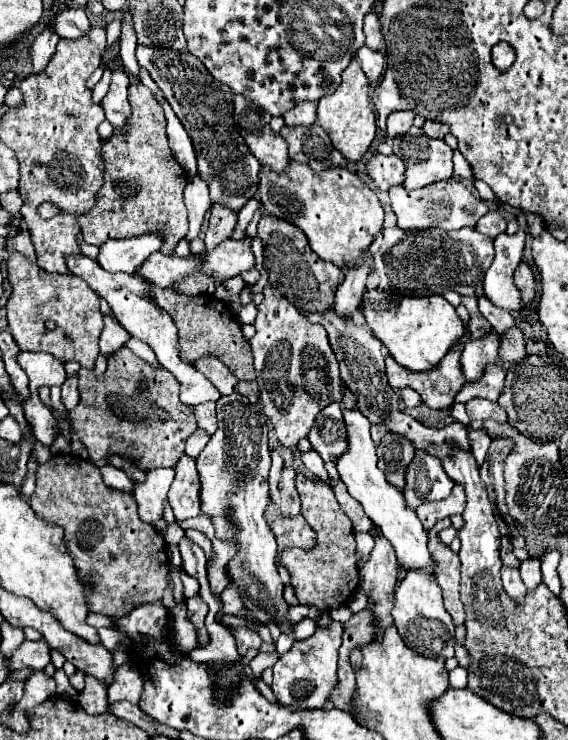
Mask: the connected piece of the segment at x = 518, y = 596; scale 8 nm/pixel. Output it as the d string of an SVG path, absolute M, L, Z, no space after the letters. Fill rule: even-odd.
M503 567L501 569L501 579L503 579L505 593L511 597L511 601L515 601L519 605L525 599L525 595L527 595L527 587L519 579L519 569L507 569L507 567Z

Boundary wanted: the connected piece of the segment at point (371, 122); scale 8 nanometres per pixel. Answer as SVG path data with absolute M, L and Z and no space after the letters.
M353 57L351 65L343 71L343 81L337 87L335 93L319 99L317 103L317 123L325 129L325 133L331 137L333 145L347 157L349 161L359 161L365 151L369 149L371 141L375 139L375 113L369 101L369 81L365 73L361 71L359 61Z

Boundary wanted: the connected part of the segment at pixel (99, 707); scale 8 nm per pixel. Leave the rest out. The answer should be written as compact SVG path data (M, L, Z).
M85 677L85 689L79 693L79 705L85 709L87 715L107 713L107 687L103 687L103 683L99 683L97 679Z

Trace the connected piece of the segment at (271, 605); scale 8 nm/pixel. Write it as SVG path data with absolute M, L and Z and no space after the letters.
M235 393L235 395L225 395L217 401L217 419L219 419L219 429L215 435L209 439L205 449L197 457L197 467L199 467L199 479L201 479L201 503L203 503L203 513L215 515L215 527L227 535L231 527L239 527L239 541L241 541L241 551L235 555L235 559L227 565L227 575L235 585L239 585L241 599L249 611L251 617L259 619L261 623L277 623L281 633L291 633L293 625L287 621L289 615L289 603L283 597L285 583L281 581L277 567L275 567L275 553L277 553L277 543L275 537L265 521L265 509L269 505L269 467L271 467L271 455L267 447L267 425L265 425L265 415L249 405L247 397Z

